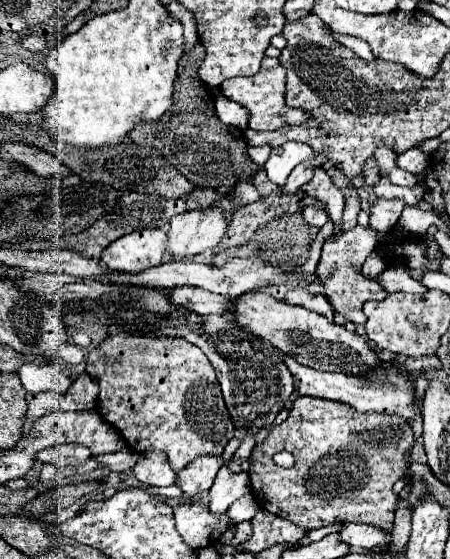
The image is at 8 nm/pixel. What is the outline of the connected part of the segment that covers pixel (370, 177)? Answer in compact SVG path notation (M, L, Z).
M371 157L367 163L365 163L365 169L363 169L363 179L365 179L365 185L371 187L371 185L377 185L377 181L381 179L377 167L375 167L375 159Z

